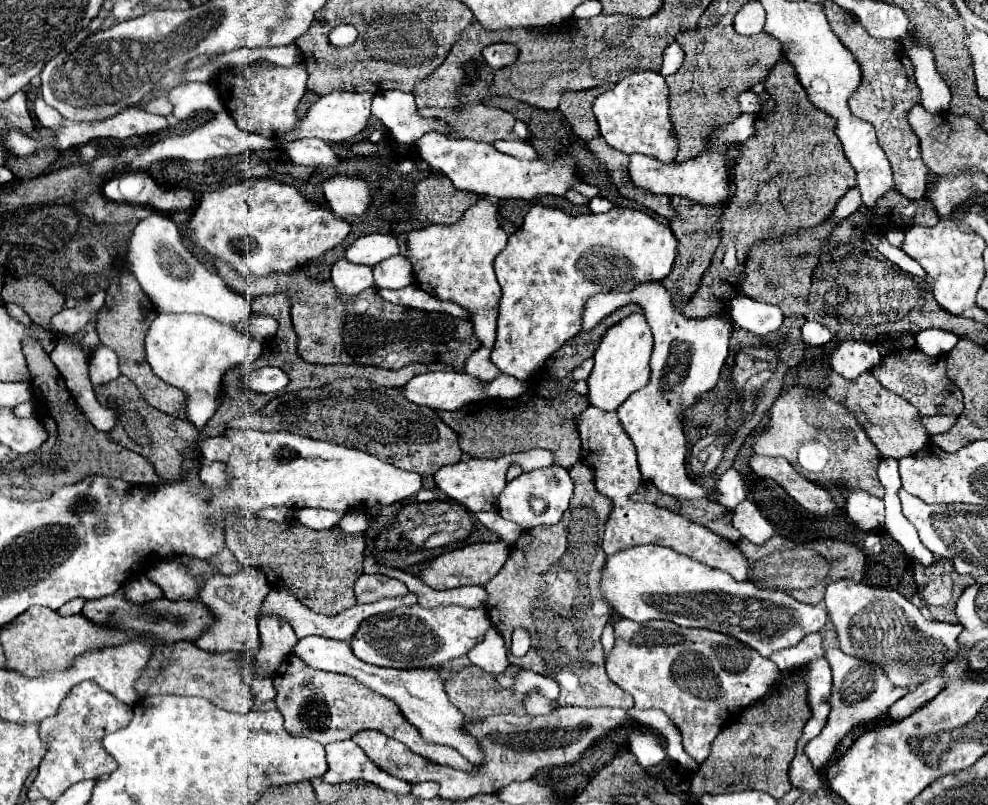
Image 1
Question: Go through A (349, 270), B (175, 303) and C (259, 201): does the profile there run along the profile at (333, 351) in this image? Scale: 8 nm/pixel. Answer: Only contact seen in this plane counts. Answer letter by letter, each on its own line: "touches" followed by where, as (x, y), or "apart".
A: touches (348, 296)
B: touches (227, 282)
C: touches (254, 275)

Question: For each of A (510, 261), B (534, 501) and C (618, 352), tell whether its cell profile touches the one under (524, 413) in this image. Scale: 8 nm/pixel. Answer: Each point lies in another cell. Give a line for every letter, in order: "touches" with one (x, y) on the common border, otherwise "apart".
A: touches (562, 345)
B: touches (561, 466)
C: touches (610, 327)

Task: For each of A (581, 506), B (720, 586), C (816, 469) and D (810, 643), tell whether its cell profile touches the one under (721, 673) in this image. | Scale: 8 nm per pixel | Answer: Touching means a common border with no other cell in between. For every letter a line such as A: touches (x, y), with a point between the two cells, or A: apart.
A: touches (616, 683)
B: touches (699, 628)
C: apart
D: touches (774, 663)

